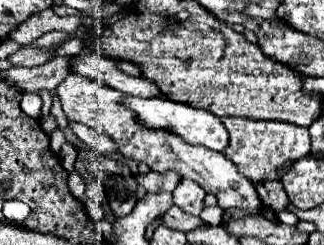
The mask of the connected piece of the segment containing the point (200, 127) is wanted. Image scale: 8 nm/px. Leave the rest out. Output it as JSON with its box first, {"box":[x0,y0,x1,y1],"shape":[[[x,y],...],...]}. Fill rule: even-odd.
{"box":[123,94,229,152],"shape":[[[125,94],[123,104],[129,106],[137,114],[137,122],[143,124],[145,128],[149,128],[149,130],[169,130],[169,132],[181,136],[185,142],[189,142],[193,146],[207,146],[209,150],[223,152],[227,142],[229,142],[227,130],[223,128],[221,120],[215,114],[211,114],[207,110],[193,108],[185,102],[175,102],[175,100],[169,100],[165,96],[161,96],[161,98],[159,96],[155,96],[155,98],[137,98],[137,96]]]}

